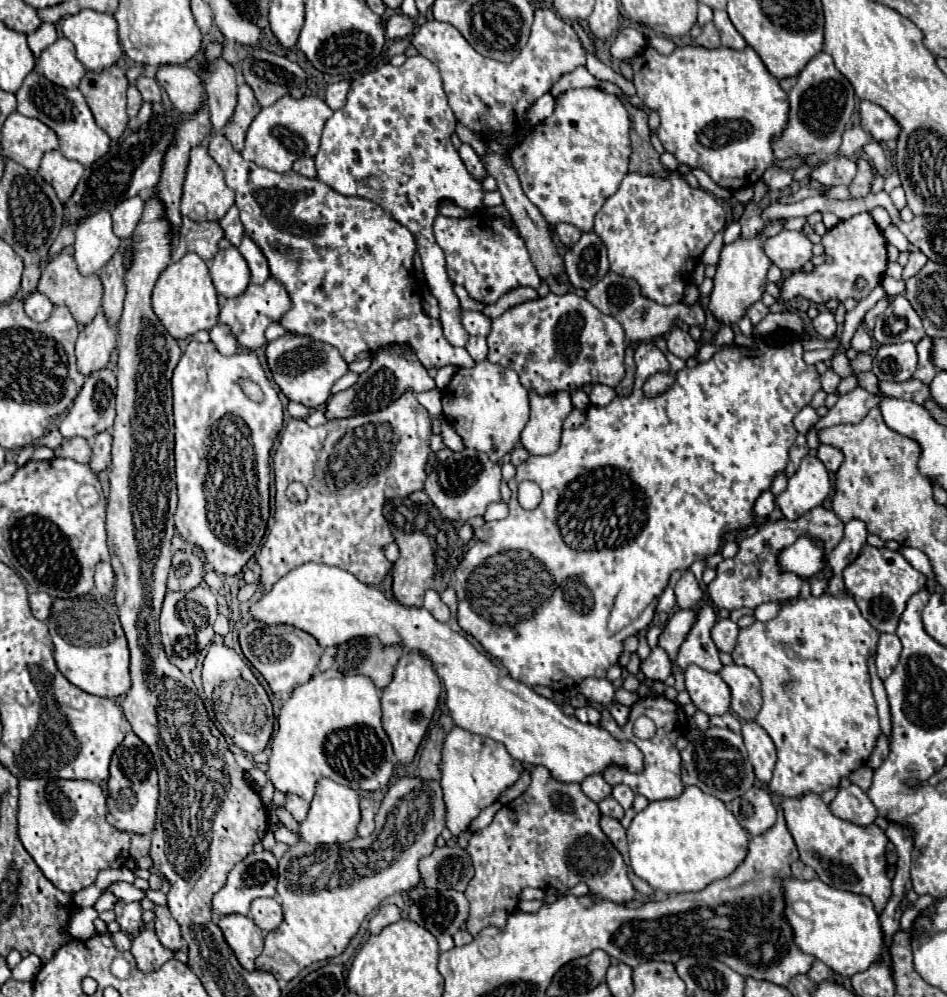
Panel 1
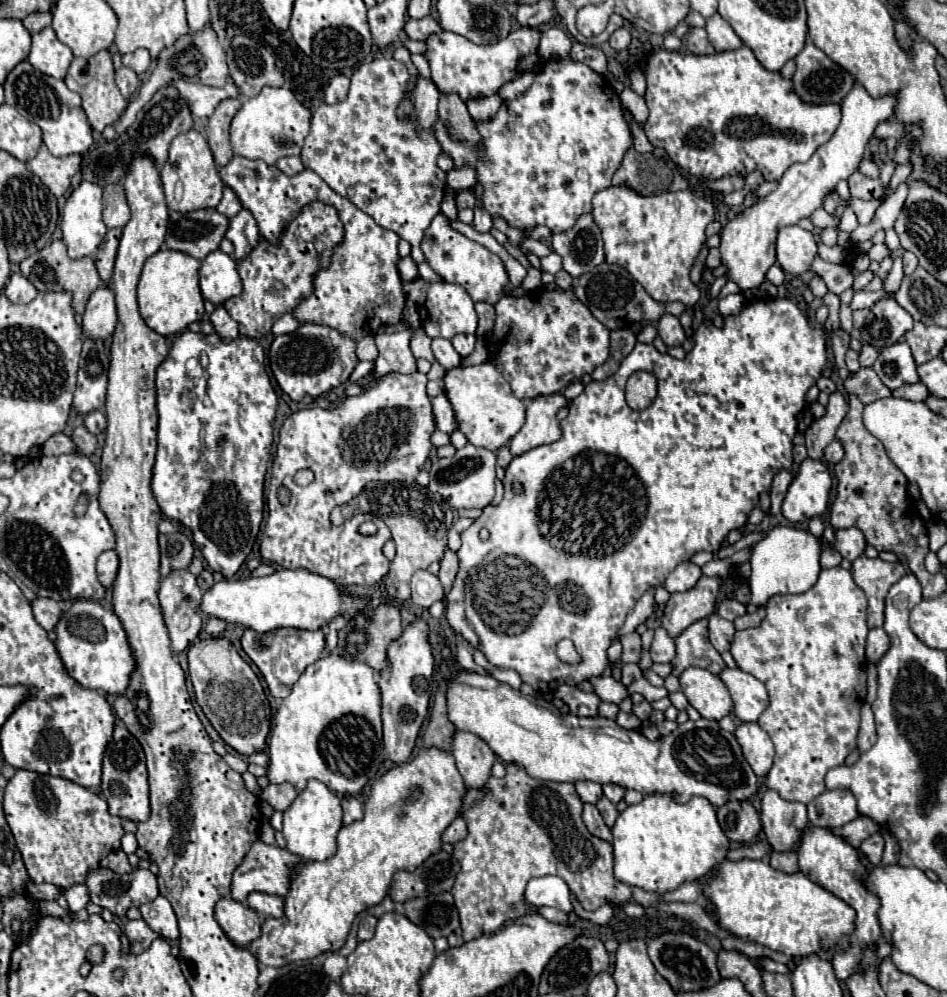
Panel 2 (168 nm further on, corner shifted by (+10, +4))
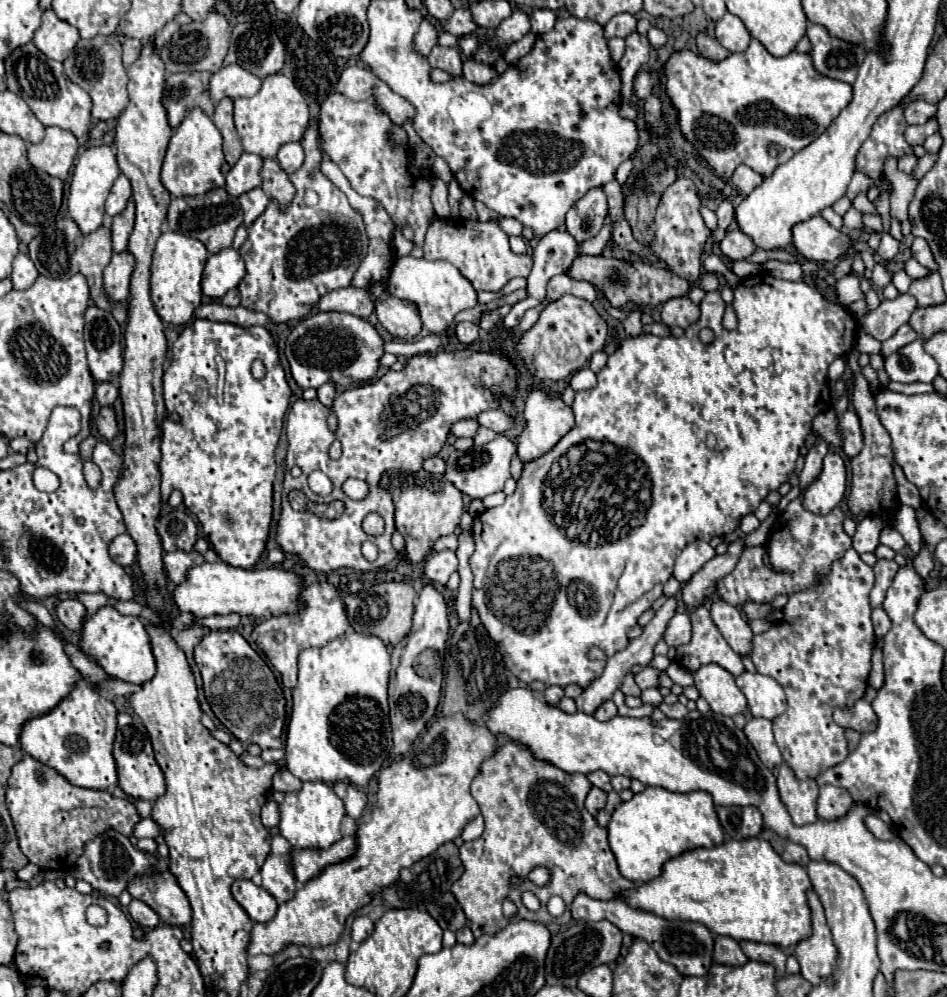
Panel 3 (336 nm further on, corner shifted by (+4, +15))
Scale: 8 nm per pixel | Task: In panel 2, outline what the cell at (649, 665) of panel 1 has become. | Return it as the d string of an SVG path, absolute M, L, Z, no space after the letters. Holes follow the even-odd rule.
M656 628L650 656L652 656L654 662L672 662L672 658L676 656L674 638L670 638L664 628Z

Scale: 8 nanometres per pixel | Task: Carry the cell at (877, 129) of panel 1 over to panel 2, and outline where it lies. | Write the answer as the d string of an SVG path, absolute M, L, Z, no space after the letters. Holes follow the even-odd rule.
M882 122L876 128L876 136L878 138L902 138L906 134L906 126L902 122Z

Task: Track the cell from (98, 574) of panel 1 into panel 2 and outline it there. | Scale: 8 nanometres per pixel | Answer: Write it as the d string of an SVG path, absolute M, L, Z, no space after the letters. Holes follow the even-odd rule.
M106 550L98 556L98 564L96 564L96 570L98 570L98 580L102 586L110 588L116 580L116 574L118 574L118 554L114 550Z

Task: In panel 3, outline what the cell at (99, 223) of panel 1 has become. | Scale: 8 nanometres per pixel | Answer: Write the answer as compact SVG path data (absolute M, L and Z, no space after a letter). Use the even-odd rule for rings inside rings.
M108 145L86 149L78 157L78 163L76 163L74 173L72 173L72 183L70 183L68 213L76 221L76 225L80 227L82 235L90 235L98 227L104 225L104 201L106 201L110 187L118 175L120 175L120 169L116 163L116 155L112 153L112 149Z

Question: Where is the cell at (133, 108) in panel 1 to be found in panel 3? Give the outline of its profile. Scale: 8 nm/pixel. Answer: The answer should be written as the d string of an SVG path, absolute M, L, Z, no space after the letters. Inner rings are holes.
M126 39L126 43L124 43L124 55L122 55L126 69L140 57L140 51L142 51L142 41L138 41L138 39Z

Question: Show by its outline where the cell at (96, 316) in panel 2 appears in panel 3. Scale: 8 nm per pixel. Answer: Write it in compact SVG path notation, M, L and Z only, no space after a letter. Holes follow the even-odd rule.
M128 251L112 255L110 265L104 269L104 291L110 303L122 303L124 299L128 299L132 269L134 261Z

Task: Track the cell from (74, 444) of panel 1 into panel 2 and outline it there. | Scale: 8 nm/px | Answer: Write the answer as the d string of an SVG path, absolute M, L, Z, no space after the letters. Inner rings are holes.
M78 426L78 428L74 430L74 434L72 434L72 440L74 440L74 444L76 444L78 454L86 454L86 456L90 456L90 454L96 450L96 446L98 446L96 436L90 434L86 426Z

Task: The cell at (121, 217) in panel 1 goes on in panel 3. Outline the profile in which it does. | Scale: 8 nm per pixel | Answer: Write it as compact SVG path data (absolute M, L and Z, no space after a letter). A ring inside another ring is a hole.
M120 173L120 175L118 175L118 179L114 181L114 187L112 187L112 191L110 191L110 195L108 195L108 199L106 199L106 213L108 213L110 217L118 215L120 211L124 211L124 209L126 209L126 205L128 205L128 201L130 201L130 197L132 197L130 181L124 177L124 173Z

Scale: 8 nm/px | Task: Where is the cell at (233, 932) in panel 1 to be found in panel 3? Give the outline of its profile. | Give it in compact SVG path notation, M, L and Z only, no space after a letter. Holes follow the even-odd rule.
M238 879L232 885L232 895L254 923L270 921L278 909L276 899L248 879Z

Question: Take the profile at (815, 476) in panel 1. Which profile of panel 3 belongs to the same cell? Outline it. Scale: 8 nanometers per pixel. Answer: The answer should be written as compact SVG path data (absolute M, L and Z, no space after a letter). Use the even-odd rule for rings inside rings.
M828 453L824 457L822 473L804 489L802 505L818 515L832 511L846 493L846 465L840 455Z

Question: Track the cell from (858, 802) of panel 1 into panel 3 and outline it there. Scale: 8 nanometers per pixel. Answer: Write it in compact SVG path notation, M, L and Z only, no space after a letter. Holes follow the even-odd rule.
M822 785L820 787L820 803L818 803L818 817L826 821L834 821L844 817L850 807L854 805L850 793L842 787Z

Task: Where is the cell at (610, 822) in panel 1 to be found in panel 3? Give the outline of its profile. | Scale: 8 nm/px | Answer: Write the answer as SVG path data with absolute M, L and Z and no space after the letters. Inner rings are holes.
M592 787L590 793L588 793L588 797L586 797L586 809L596 817L598 811L604 809L604 805L606 805L606 793L602 789Z

